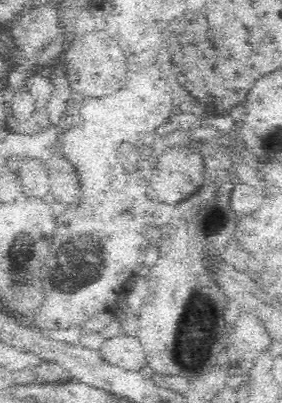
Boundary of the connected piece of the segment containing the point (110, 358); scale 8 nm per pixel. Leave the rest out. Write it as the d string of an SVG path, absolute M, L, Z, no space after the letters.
M109 334L102 341L95 343L95 346L106 364L124 371L142 372L144 354L136 337L117 339Z

